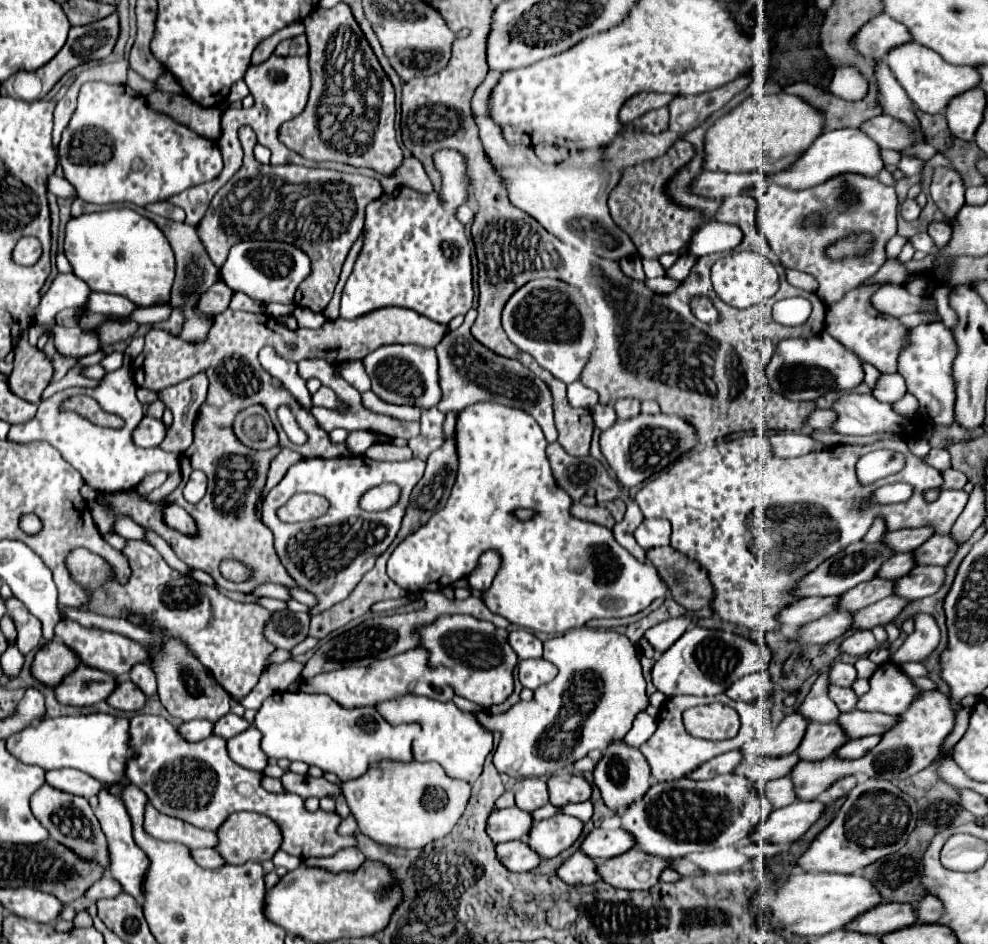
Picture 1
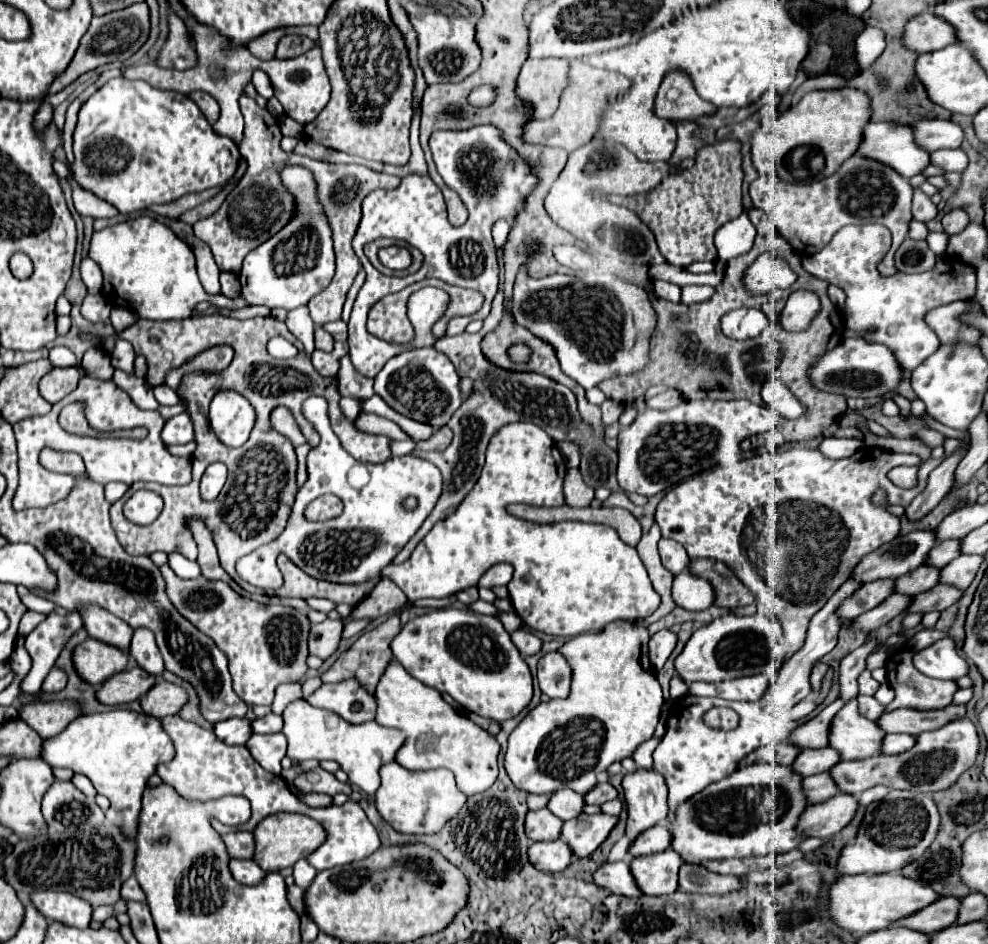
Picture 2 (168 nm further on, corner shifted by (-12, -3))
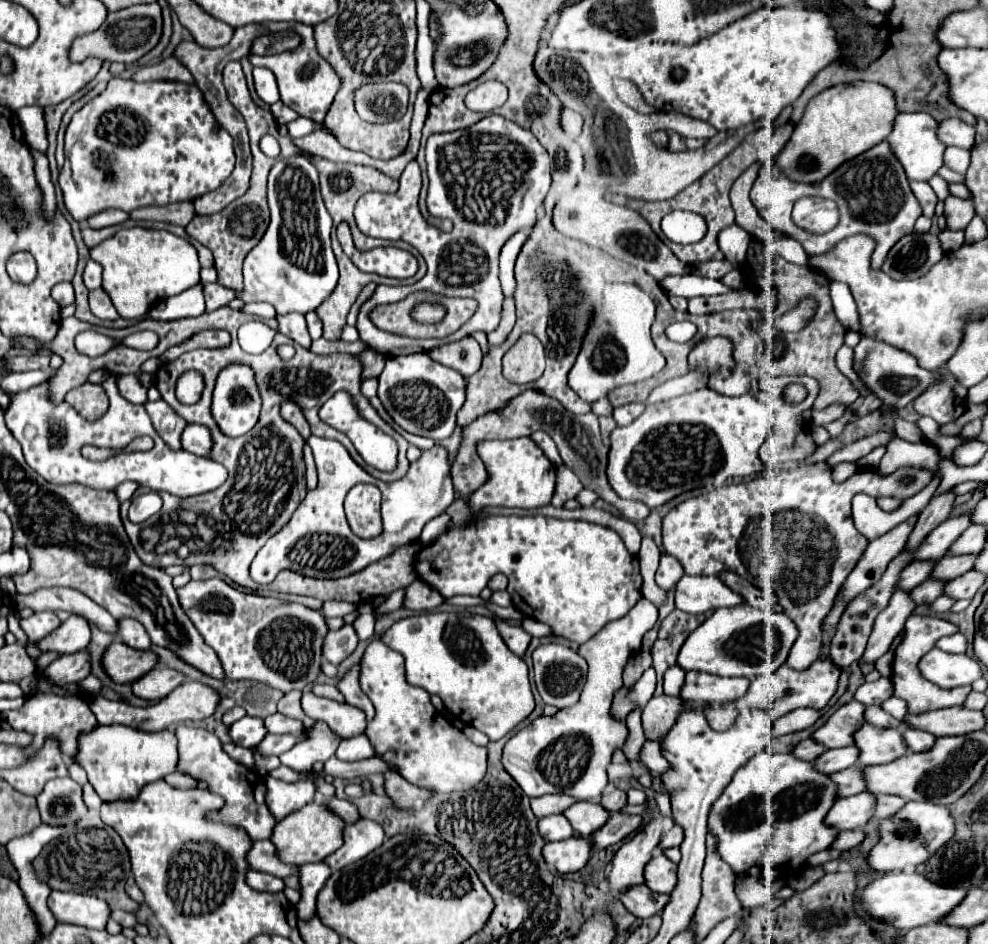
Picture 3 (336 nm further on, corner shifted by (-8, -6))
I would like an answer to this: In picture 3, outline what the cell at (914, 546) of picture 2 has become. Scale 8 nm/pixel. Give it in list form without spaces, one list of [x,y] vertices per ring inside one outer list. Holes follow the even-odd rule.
[[[960,516],[960,518],[948,518],[946,522],[938,524],[928,536],[926,542],[922,542],[922,546],[918,546],[918,550],[914,550],[914,560],[922,560],[922,558],[942,558],[946,556],[950,544],[970,526],[970,518]]]

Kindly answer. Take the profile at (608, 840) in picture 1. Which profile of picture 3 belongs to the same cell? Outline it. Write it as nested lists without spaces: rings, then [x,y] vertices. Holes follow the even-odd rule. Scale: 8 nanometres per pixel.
[[[672,826],[664,836],[662,836],[662,840],[660,840],[660,844],[658,844],[658,848],[660,850],[668,850],[668,848],[674,848],[674,846],[680,846],[680,842],[682,842],[682,838],[684,838],[684,834],[682,834],[682,828],[680,826]]]

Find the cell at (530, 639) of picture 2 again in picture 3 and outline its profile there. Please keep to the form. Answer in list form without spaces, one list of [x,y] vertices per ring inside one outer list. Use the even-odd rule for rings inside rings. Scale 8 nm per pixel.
[[[496,620],[496,626],[498,626],[498,632],[500,632],[502,640],[506,642],[506,646],[508,646],[514,654],[524,656],[528,644],[530,644],[530,640],[532,640],[532,636],[530,636],[528,632],[524,632],[520,626],[510,626],[510,624],[500,622],[500,620]]]

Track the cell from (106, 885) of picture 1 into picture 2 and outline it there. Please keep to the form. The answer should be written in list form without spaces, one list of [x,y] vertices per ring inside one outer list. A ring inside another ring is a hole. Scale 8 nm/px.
[[[130,877],[124,885],[122,885],[122,899],[126,901],[144,901],[144,891],[140,889],[136,877]]]

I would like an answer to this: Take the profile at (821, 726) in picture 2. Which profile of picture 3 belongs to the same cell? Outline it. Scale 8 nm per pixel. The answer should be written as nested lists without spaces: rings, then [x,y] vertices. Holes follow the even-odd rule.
[[[850,700],[840,706],[814,734],[812,738],[826,748],[844,748],[852,744],[852,734],[858,730],[864,714],[864,706],[858,700]]]

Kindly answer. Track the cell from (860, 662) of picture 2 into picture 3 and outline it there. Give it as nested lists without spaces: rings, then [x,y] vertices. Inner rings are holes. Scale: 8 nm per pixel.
[[[894,592],[888,606],[874,620],[874,630],[866,646],[866,654],[862,654],[860,662],[876,662],[880,656],[884,656],[894,636],[904,628],[904,622],[912,610],[914,604],[908,598],[908,592]]]

